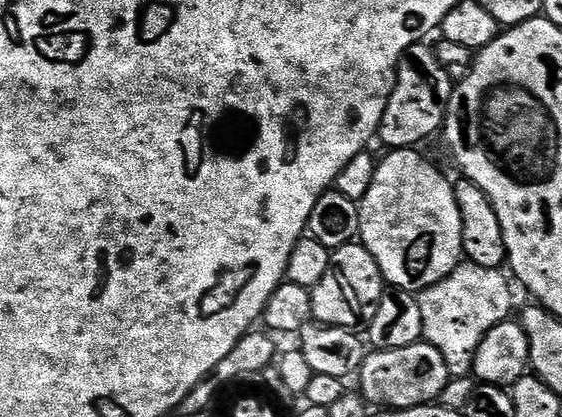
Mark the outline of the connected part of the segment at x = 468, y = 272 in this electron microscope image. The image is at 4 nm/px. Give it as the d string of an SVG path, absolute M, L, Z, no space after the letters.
M462 262L447 278L437 285L422 288L416 299L421 305L423 336L443 354L444 366L450 369L452 378L466 378L473 370L476 350L487 332L501 322L508 320L513 307L513 288L510 278L500 268L485 269L476 263Z

